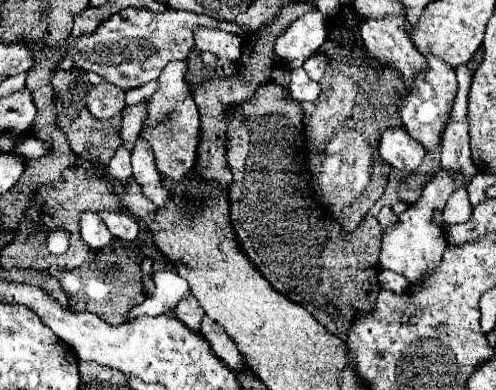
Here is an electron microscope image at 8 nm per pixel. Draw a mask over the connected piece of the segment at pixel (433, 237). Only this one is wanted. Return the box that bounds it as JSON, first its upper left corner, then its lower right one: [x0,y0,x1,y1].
[378,170,454,292]

